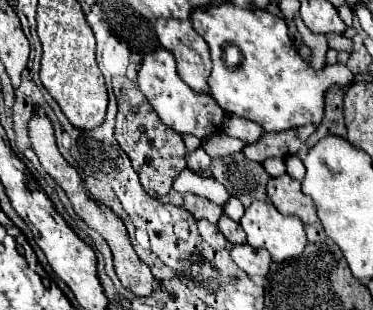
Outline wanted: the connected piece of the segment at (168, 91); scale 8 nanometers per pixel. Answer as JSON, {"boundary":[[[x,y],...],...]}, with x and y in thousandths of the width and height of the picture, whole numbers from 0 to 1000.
{"boundary":[[[426,155],[426,161],[416,161],[416,168],[405,168],[383,187],[383,206],[373,219],[367,271],[373,271],[378,297],[394,310],[399,335],[426,368],[426,381],[480,432],[517,432],[517,439],[550,452],[566,432],[576,432],[598,400],[598,355],[582,342],[582,329],[566,310],[523,303],[480,252],[469,187],[442,155]]]}

